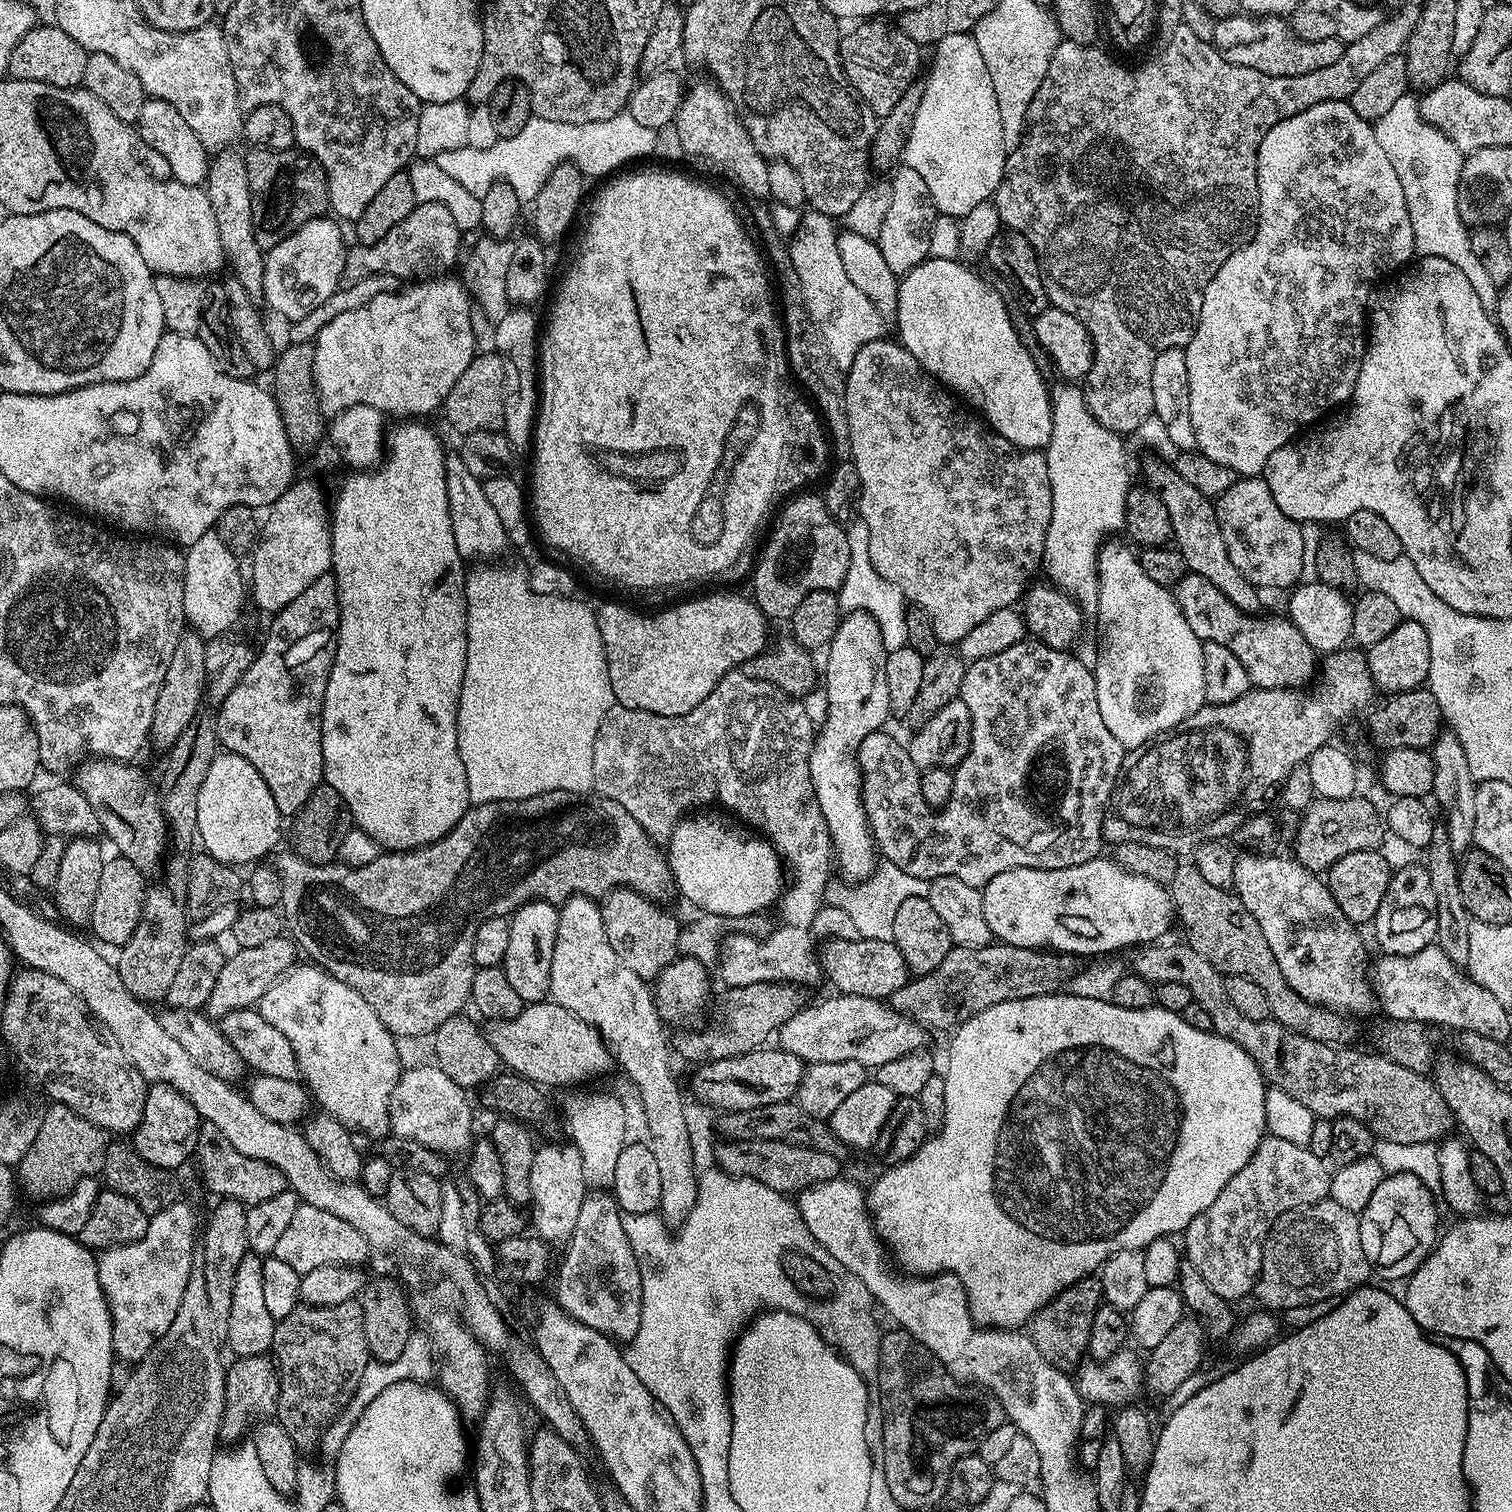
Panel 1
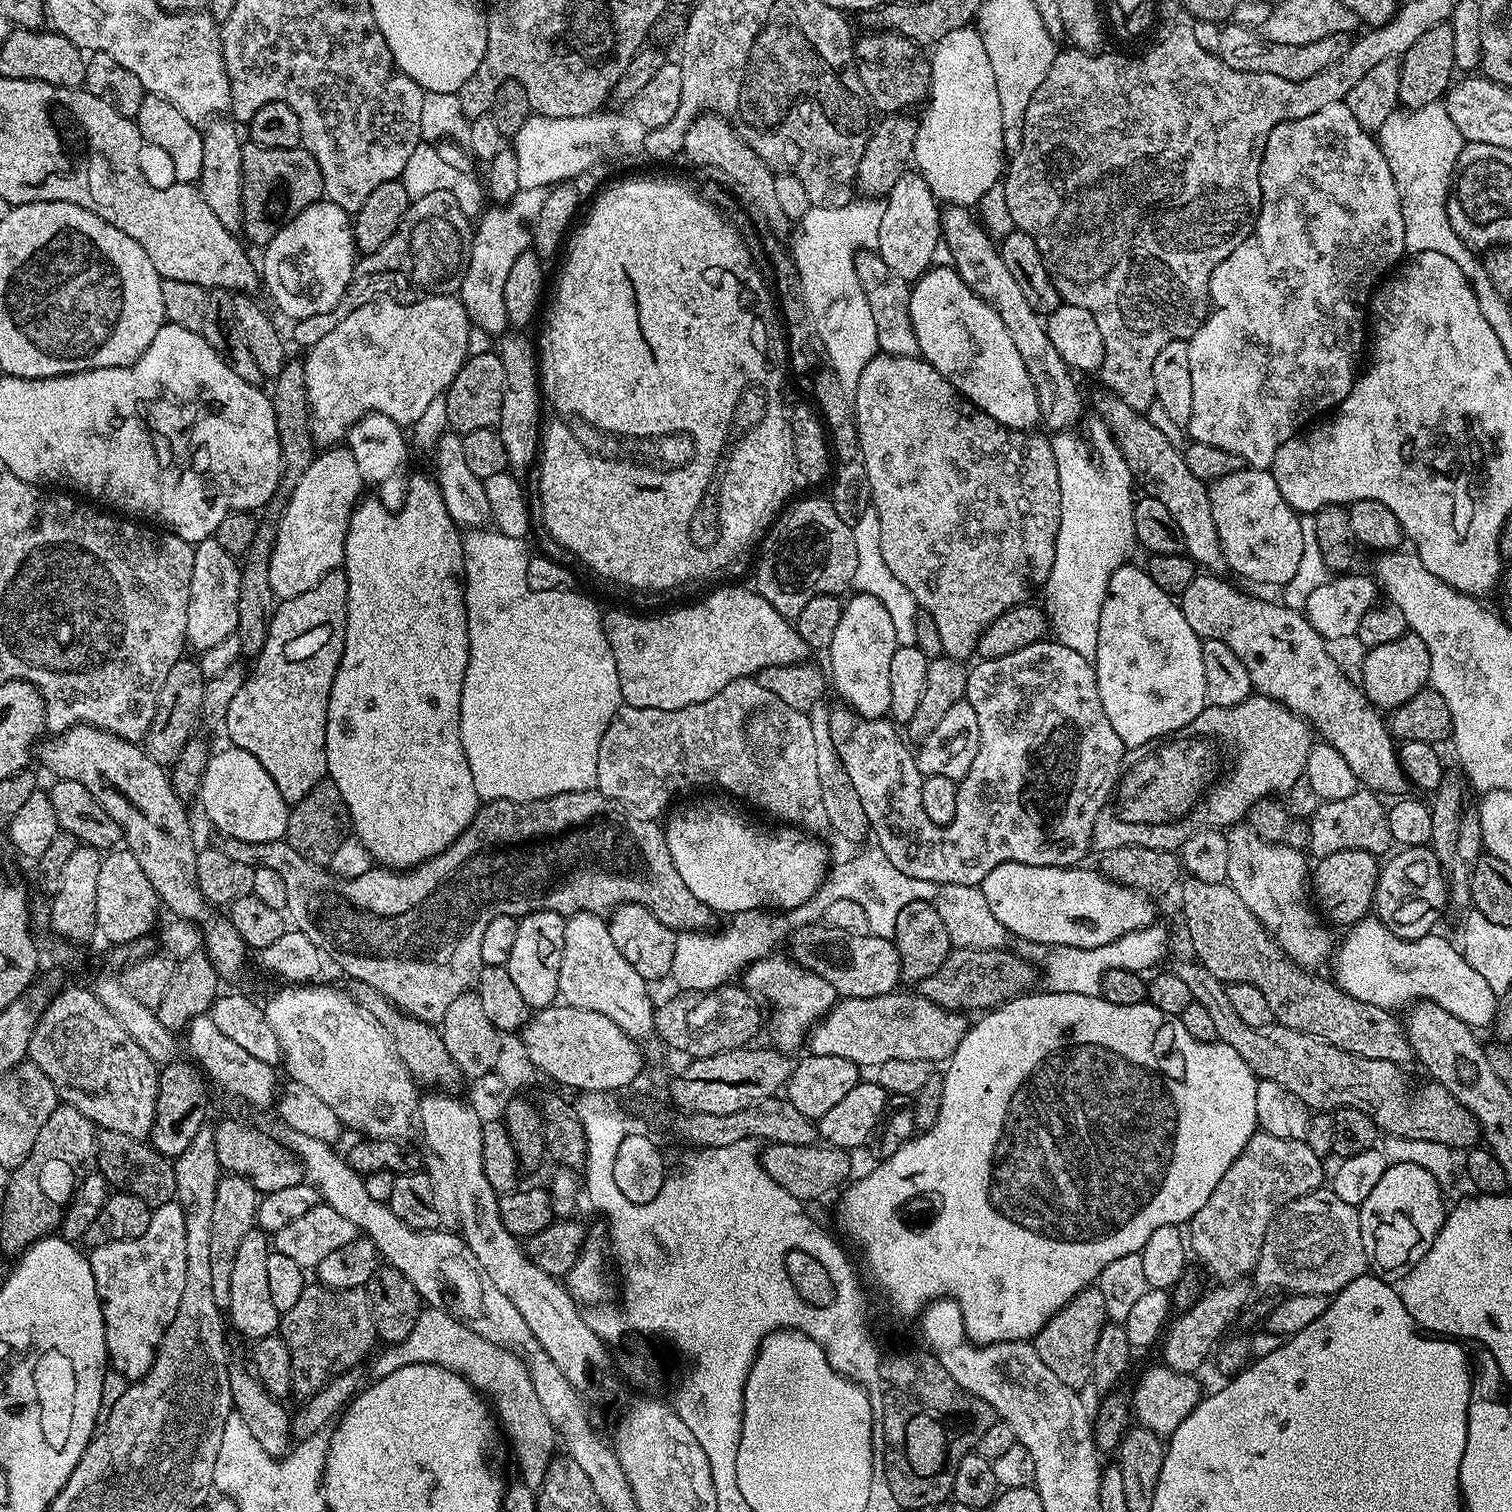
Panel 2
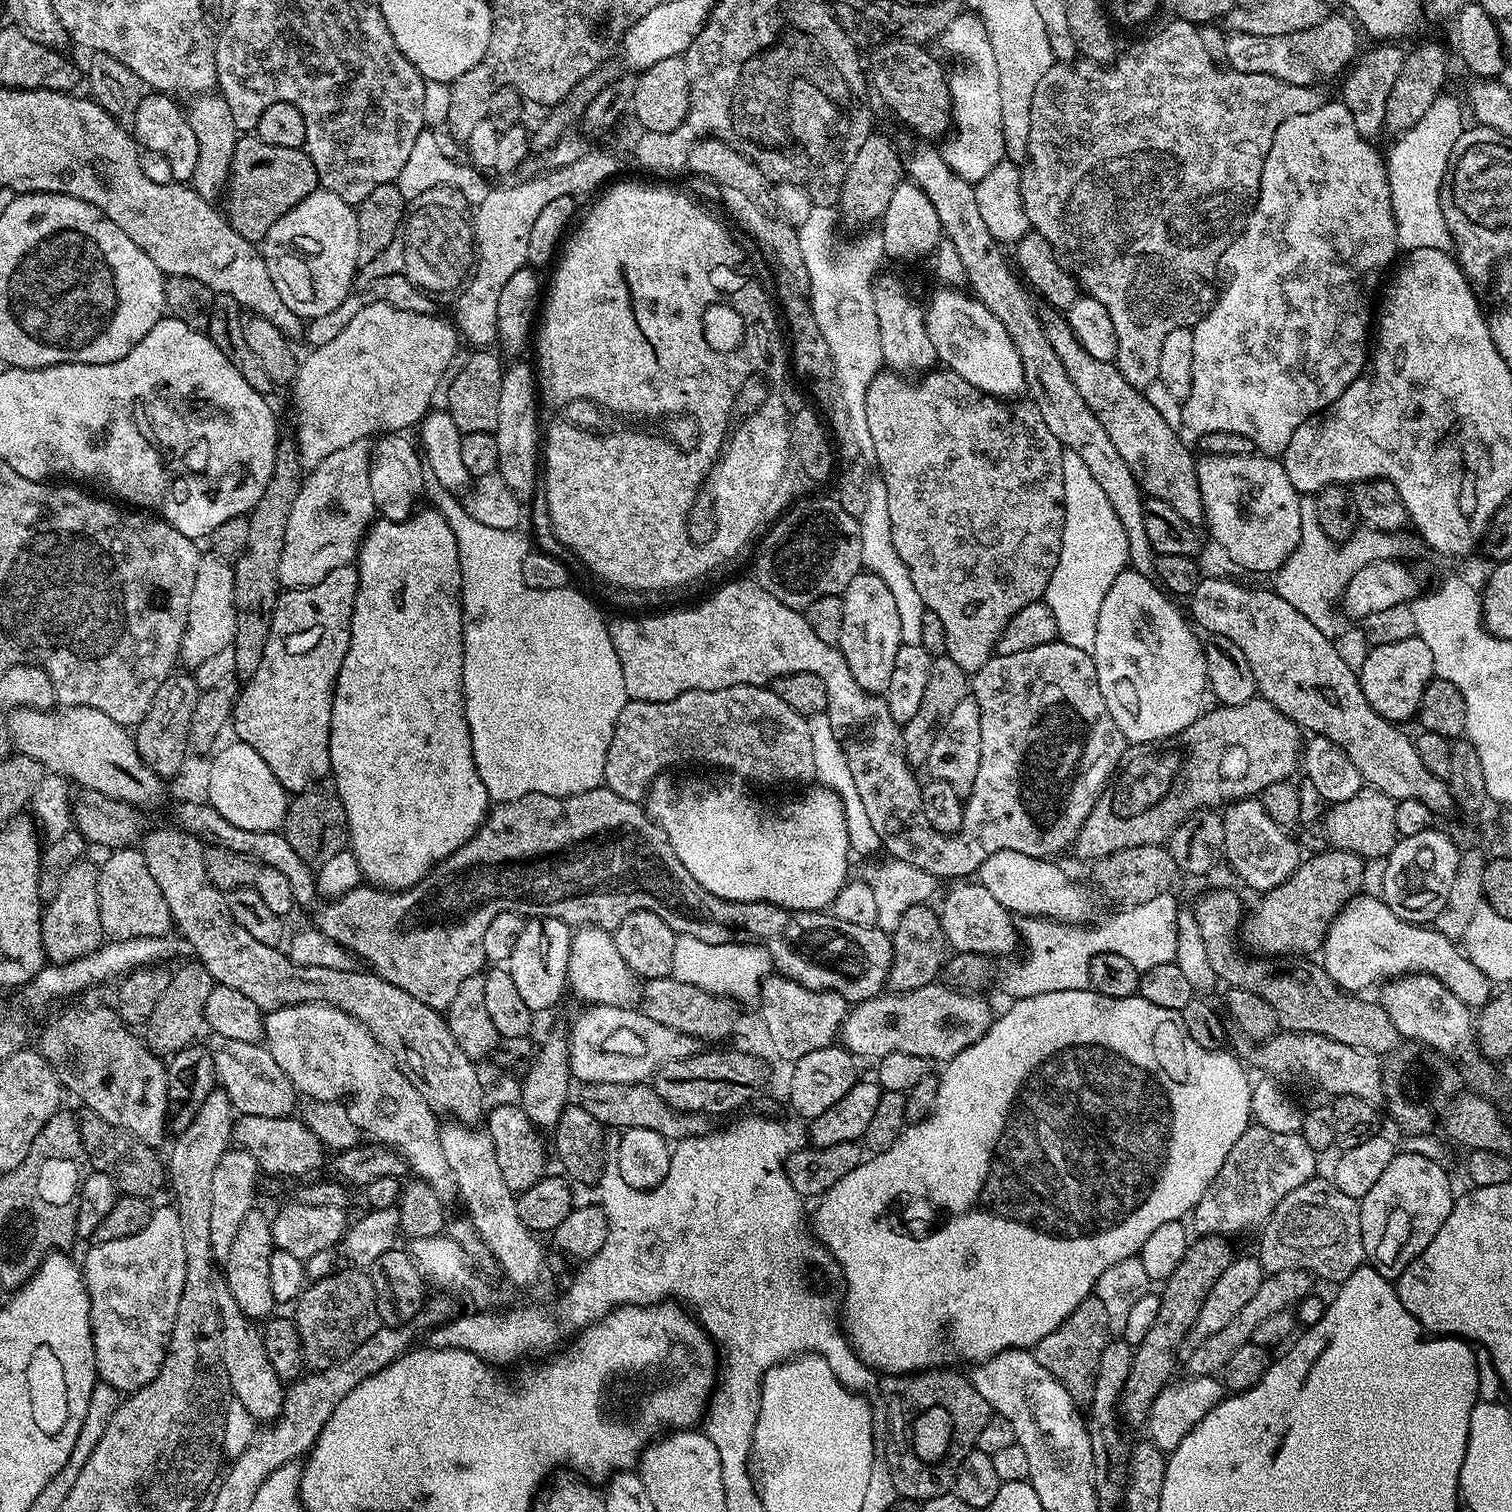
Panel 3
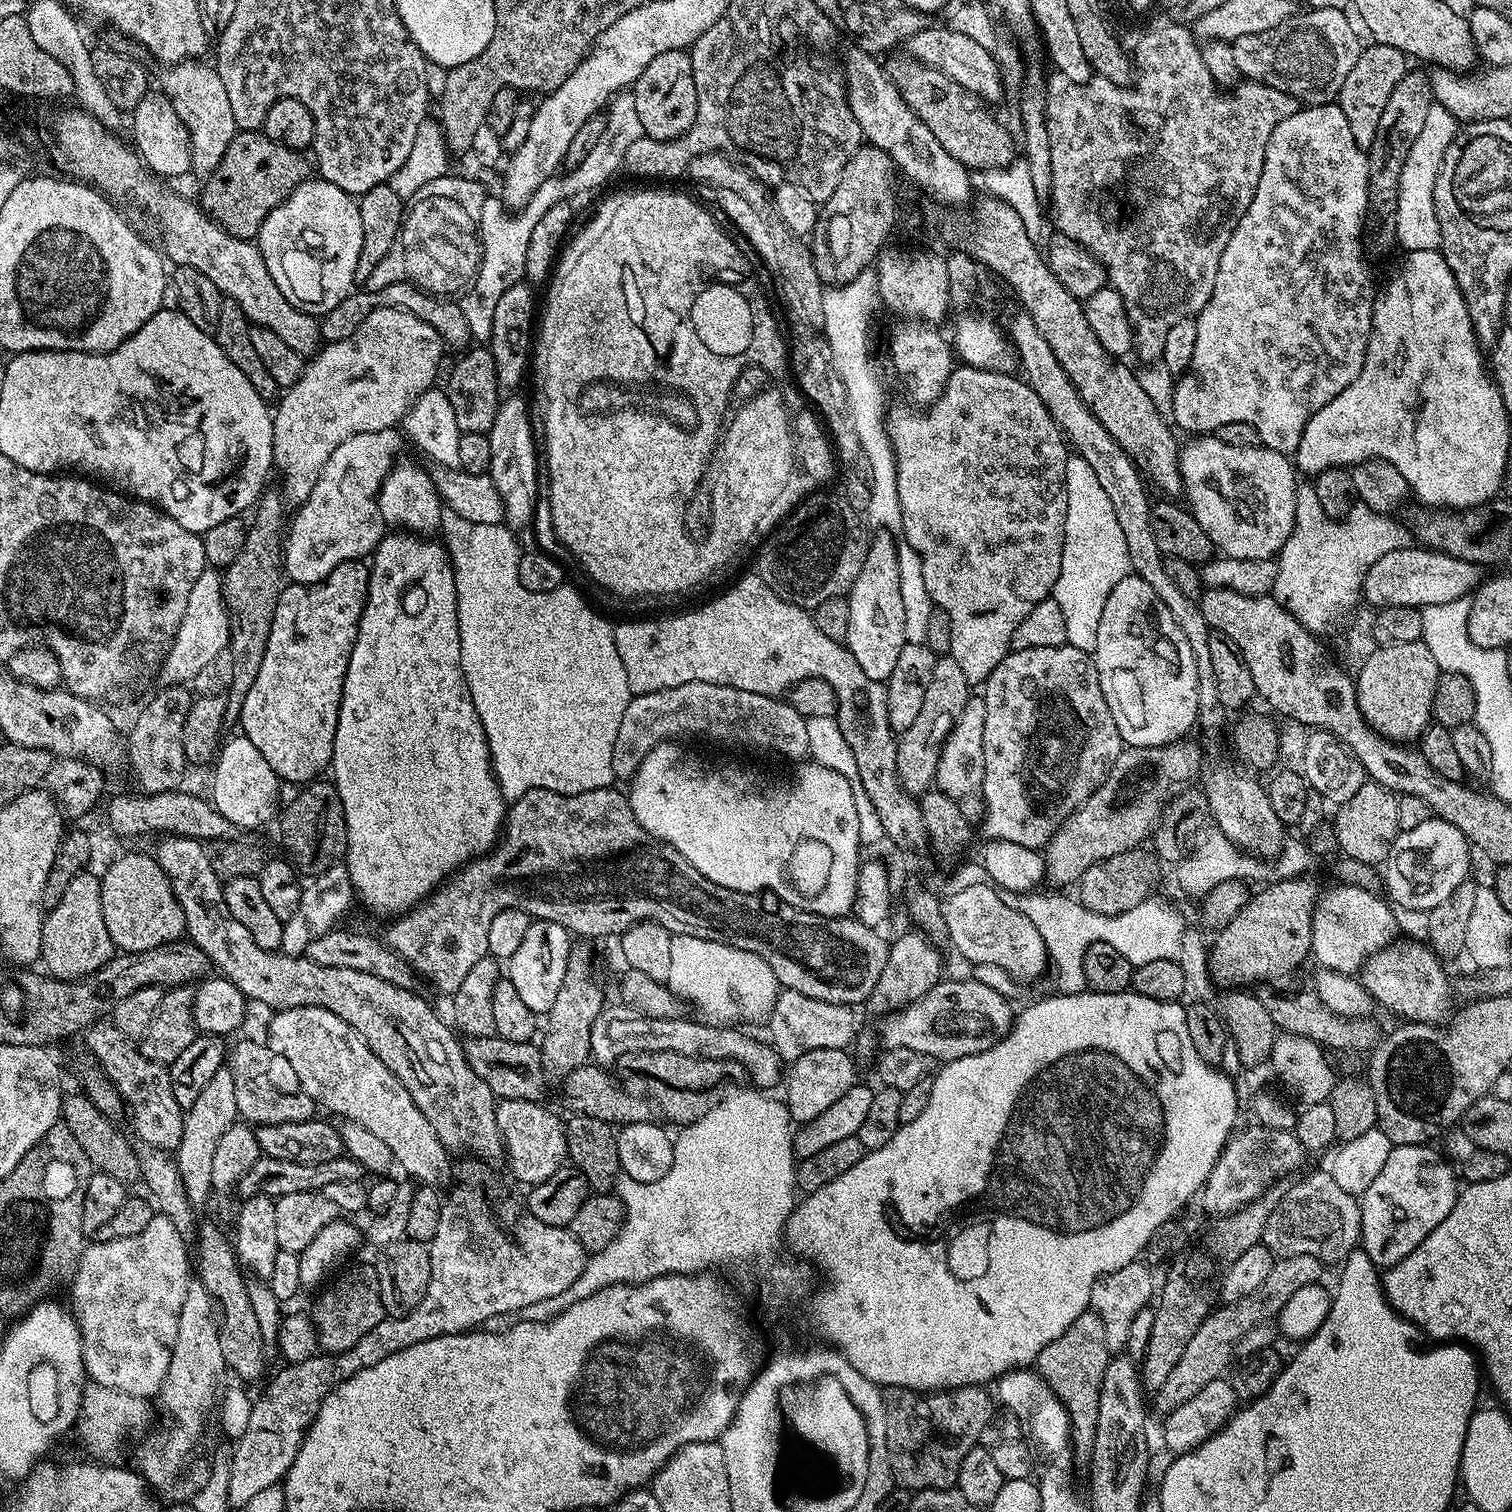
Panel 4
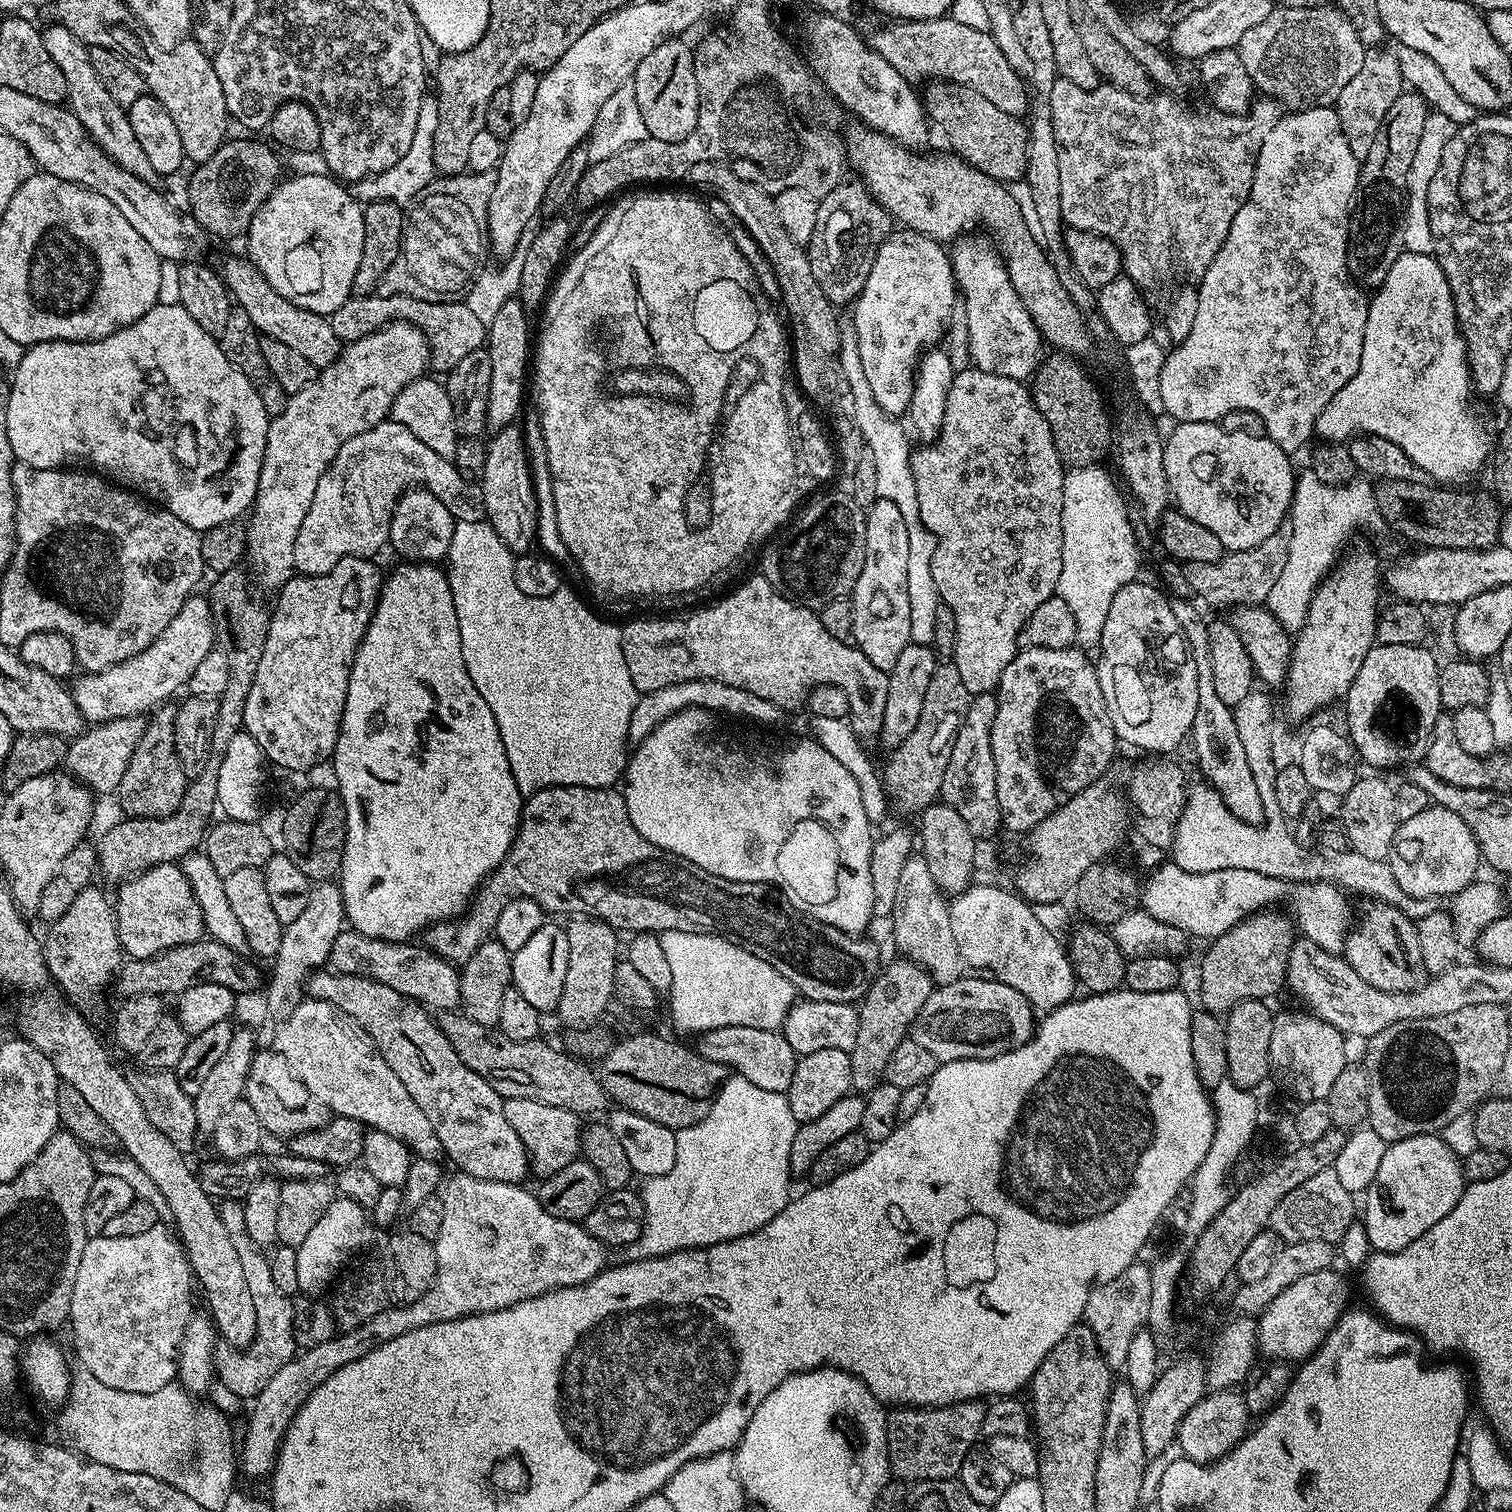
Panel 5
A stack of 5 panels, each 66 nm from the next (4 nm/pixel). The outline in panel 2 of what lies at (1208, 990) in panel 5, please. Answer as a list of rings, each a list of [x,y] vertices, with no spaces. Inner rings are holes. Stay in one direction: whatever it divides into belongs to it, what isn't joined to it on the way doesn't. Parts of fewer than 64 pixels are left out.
[[[1338,850],[1338,854],[1319,857],[1315,863],[1310,872],[1310,884],[1315,899],[1316,896],[1320,899],[1319,911],[1329,921],[1337,920],[1343,926],[1351,926],[1373,911],[1382,867],[1377,857],[1366,850]]]

